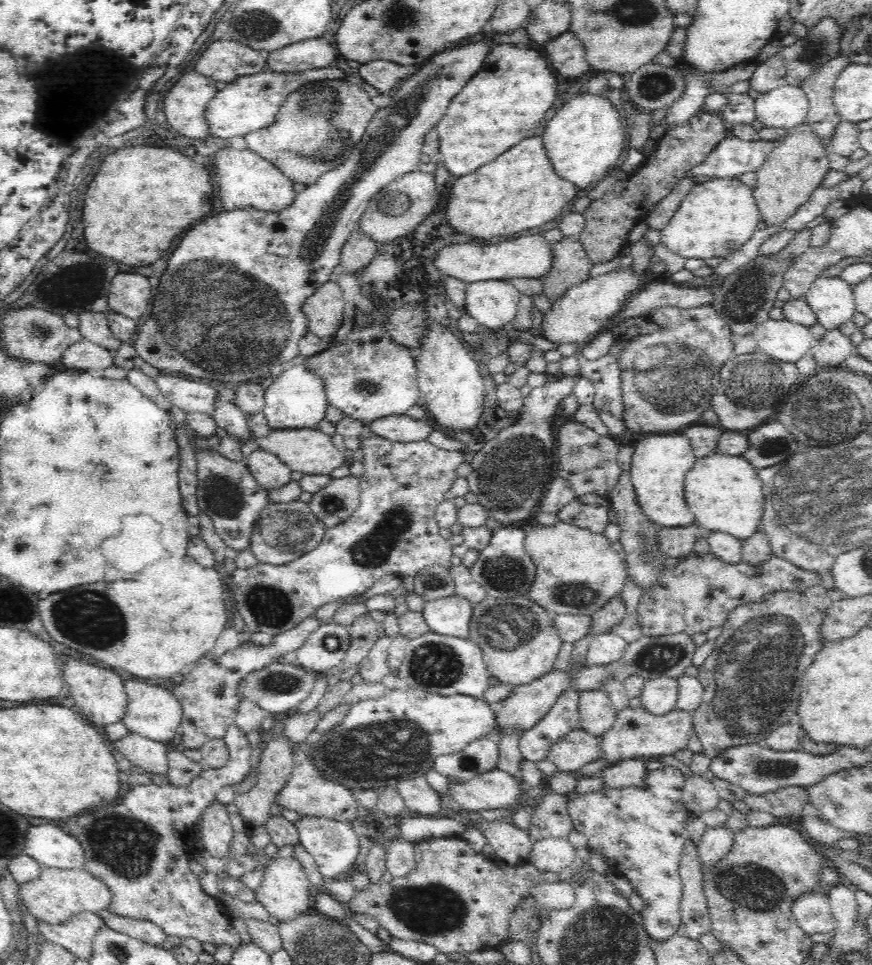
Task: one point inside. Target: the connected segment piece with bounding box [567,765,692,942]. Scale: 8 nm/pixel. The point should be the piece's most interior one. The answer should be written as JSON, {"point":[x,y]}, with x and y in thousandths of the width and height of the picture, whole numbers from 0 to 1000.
{"point":[735,860]}

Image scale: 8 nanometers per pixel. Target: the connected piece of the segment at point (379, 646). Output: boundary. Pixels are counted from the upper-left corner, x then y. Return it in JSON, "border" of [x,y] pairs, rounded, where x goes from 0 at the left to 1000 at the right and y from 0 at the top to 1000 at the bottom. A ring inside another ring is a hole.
{"border":[[[437,658],[430,665],[430,668],[422,680],[411,688],[409,697],[413,697],[416,707],[432,708],[438,707],[438,703],[450,696],[445,690],[445,676],[450,665],[450,661],[443,658]]]}

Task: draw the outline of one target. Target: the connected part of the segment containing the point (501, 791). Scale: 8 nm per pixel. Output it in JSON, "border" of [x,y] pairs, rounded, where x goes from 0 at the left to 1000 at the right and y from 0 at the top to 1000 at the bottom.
{"border":[[[570,796],[548,802],[538,809],[515,812],[515,824],[530,839],[539,841],[589,838],[600,821],[599,808]]]}

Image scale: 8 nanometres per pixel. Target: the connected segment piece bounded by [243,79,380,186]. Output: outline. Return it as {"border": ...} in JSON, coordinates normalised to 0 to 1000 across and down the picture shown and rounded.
{"border":[[[394,82],[358,84],[328,101],[317,126],[279,142],[284,154],[317,171],[334,189],[354,193],[399,164],[433,114],[414,89]]]}

